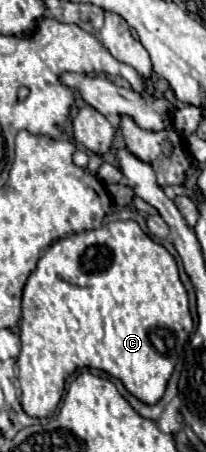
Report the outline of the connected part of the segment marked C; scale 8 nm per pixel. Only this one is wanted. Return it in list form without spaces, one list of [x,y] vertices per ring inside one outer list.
[[[134,220],[112,222],[100,230],[58,240],[46,248],[24,288],[20,320],[22,350],[16,362],[20,368],[22,408],[34,418],[50,416],[62,398],[64,380],[76,368],[84,366],[108,372],[122,380],[138,400],[156,404],[166,390],[166,382],[190,332],[188,294],[180,282],[176,260],[162,244],[150,240]]]

